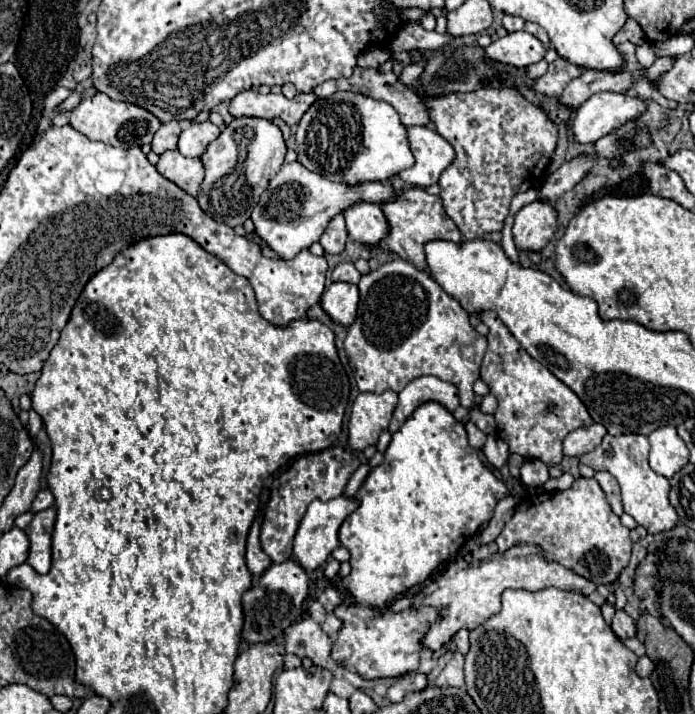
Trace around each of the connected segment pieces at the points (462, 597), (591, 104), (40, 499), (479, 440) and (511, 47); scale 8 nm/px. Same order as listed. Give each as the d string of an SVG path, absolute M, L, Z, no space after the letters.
M517 543L509 547L505 553L495 553L487 561L479 561L477 565L469 565L463 559L457 559L447 567L443 575L423 585L423 589L417 593L417 599L413 605L435 605L441 609L441 619L431 625L431 629L425 635L425 645L431 651L437 651L439 647L447 645L451 637L461 629L475 629L475 625L481 625L487 617L495 615L501 605L501 593L507 589L543 589L543 587L555 587L563 591L577 591L583 595L591 595L597 585L587 581L585 577L579 577L571 569L565 569L557 561L549 561L545 557L545 551L539 545L531 543Z
M595 93L577 111L573 133L579 143L595 143L613 129L637 119L647 109L645 99L625 93Z
M43 489L43 491L39 491L37 497L35 497L35 501L33 501L33 505L31 505L31 513L37 513L37 511L43 511L43 509L49 509L49 507L53 507L53 503L55 503L53 493L51 493L49 489Z
M471 421L465 423L465 429L467 429L467 435L469 435L469 443L475 447L475 449L481 449L483 443L485 443L485 433L481 429L477 429Z
M515 31L495 39L489 47L485 47L485 55L499 63L529 67L535 61L541 61L545 57L545 47L537 37L525 31Z

